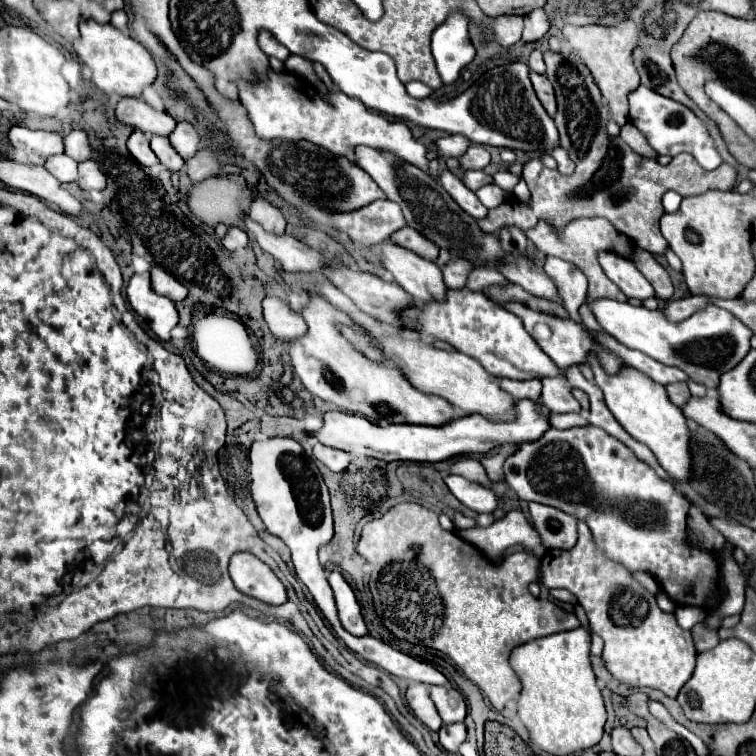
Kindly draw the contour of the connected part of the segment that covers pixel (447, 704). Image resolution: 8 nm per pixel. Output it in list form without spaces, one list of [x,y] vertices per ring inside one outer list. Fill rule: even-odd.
[[[432,685],[430,695],[432,695],[432,701],[434,701],[434,705],[436,705],[436,709],[438,709],[444,723],[464,721],[466,701],[464,701],[464,695],[458,689]]]

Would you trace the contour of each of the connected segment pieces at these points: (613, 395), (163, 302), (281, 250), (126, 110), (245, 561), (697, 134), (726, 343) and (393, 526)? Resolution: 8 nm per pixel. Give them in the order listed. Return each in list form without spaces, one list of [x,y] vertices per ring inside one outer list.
[[[588,355],[588,363],[594,371],[596,385],[602,389],[604,399],[616,421],[640,443],[648,445],[652,453],[656,455],[658,463],[676,479],[686,481],[690,477],[690,437],[686,419],[682,415],[682,409],[672,405],[664,385],[654,383],[646,373],[640,373],[638,369],[632,369],[628,365],[622,367],[616,375],[610,375],[602,369],[596,355]]]
[[[140,273],[130,279],[126,289],[130,307],[150,325],[160,341],[170,341],[170,331],[178,323],[178,311],[174,301],[162,297],[150,289],[150,273]]]
[[[244,213],[244,227],[250,239],[256,239],[256,243],[264,251],[274,255],[282,263],[284,271],[318,271],[328,261],[316,249],[308,247],[306,243],[298,241],[296,237],[288,233],[274,235],[274,233],[264,231],[260,225],[256,225],[256,221],[248,217],[248,213]]]
[[[122,97],[116,105],[116,117],[148,135],[168,137],[176,127],[176,121],[170,113],[156,111],[144,99],[138,97]]]
[[[234,553],[230,559],[230,577],[238,591],[270,605],[286,601],[286,589],[274,571],[252,553]]]
[[[640,85],[636,91],[632,91],[628,95],[630,101],[630,123],[634,123],[644,137],[648,139],[648,143],[654,147],[654,151],[658,155],[678,155],[678,153],[692,153],[698,163],[704,169],[711,171],[722,165],[722,157],[716,151],[714,139],[710,137],[706,123],[702,119],[698,119],[686,105],[672,101],[644,85]]]
[[[598,299],[588,305],[602,329],[616,337],[622,345],[638,349],[664,365],[682,369],[692,381],[702,383],[708,389],[716,389],[720,375],[734,369],[750,351],[752,331],[736,315],[716,305],[710,305],[680,323],[668,321],[660,309],[650,311],[612,299]]]
[[[398,503],[380,519],[366,523],[356,551],[374,567],[370,591],[374,597],[374,609],[384,627],[398,639],[446,653],[462,669],[462,673],[480,687],[498,711],[502,711],[510,699],[518,699],[522,691],[522,683],[508,663],[510,651],[532,639],[580,627],[574,613],[564,611],[552,601],[536,599],[528,591],[532,581],[540,581],[538,557],[528,551],[520,551],[504,557],[502,563],[492,563],[484,557],[484,553],[480,553],[480,549],[460,539],[454,531],[442,529],[438,515],[418,503]]]

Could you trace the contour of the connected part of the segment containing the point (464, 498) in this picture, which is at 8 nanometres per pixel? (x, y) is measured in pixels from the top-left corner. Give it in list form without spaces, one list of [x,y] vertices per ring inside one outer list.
[[[448,475],[446,479],[448,489],[472,511],[476,513],[494,513],[498,507],[496,493],[480,483],[472,483],[460,475]]]

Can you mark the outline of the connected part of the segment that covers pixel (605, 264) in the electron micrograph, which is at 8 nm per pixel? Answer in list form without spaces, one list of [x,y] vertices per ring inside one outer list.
[[[600,253],[598,257],[600,257],[600,265],[604,273],[624,291],[626,297],[644,301],[655,295],[646,277],[640,275],[640,271],[630,261],[614,253]]]

